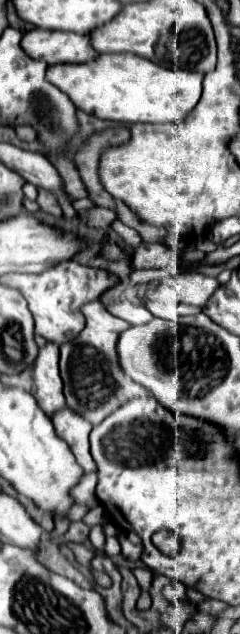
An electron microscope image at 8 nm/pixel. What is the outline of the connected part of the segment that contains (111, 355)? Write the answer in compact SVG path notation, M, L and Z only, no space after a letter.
M88 302L82 310L86 316L86 328L78 334L78 338L60 346L60 376L64 382L66 406L96 426L128 400L152 394L128 378L118 360L118 336L130 328L130 324L110 314L102 302Z

